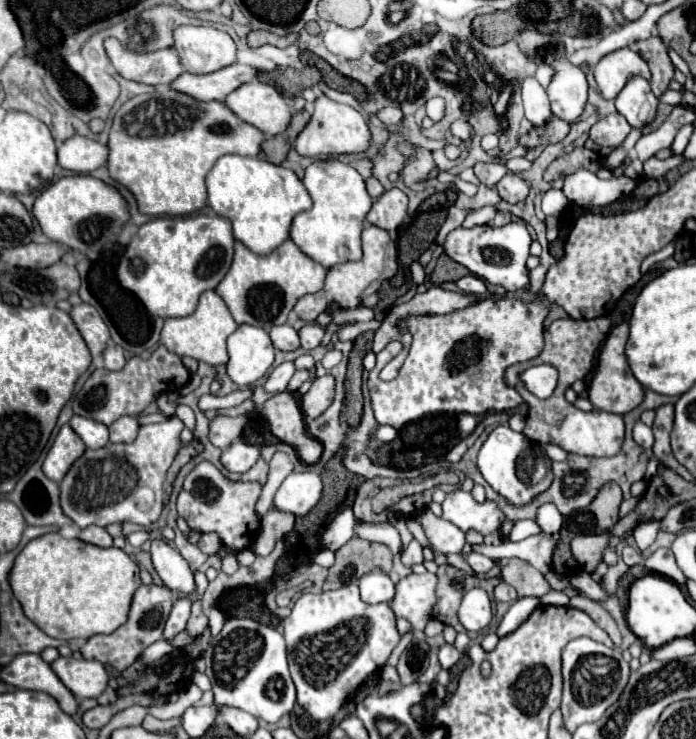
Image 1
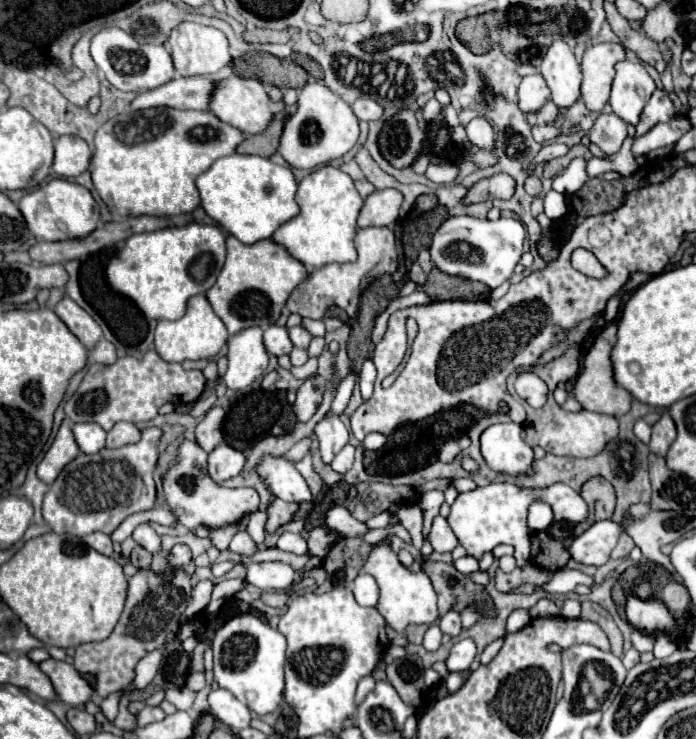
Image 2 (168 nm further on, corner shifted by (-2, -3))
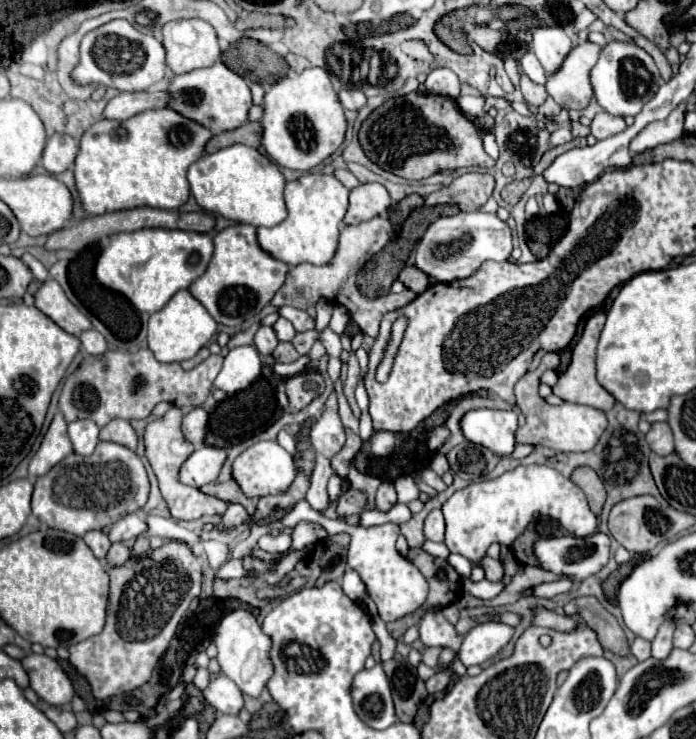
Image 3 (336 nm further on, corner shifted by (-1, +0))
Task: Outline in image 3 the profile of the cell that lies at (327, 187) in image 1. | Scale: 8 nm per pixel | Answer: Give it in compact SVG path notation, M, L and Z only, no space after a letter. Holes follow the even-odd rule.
M307 173L297 181L285 185L285 203L289 215L275 227L259 227L257 239L261 249L271 253L271 257L287 263L313 263L325 265L333 259L339 245L339 231L343 217L349 207L349 189L335 177L323 173Z

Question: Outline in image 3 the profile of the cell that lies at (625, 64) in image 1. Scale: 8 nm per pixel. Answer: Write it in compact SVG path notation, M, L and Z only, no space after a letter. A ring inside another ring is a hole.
M585 41L577 45L569 55L567 61L563 61L563 69L555 73L555 77L547 79L545 89L549 95L565 109L585 109L593 97L593 85L591 85L591 69L595 67L601 45Z

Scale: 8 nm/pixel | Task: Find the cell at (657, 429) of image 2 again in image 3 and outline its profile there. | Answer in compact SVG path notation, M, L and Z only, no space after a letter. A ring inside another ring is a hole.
M653 423L651 431L647 433L647 443L651 451L659 455L671 455L673 453L673 433L667 423Z

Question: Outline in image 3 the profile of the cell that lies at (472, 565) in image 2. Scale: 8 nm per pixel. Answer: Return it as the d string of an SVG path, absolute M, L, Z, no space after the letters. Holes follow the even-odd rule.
M449 555L447 561L455 567L455 571L457 571L461 577L471 577L473 563L467 561L467 557L463 557L463 555Z

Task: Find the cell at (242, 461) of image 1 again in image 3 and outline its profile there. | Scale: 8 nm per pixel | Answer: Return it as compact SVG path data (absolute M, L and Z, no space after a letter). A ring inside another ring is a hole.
M205 445L205 447L197 449L183 463L181 473L179 473L179 479L185 485L191 485L191 487L203 487L207 483L213 483L219 477L225 459L227 459L225 449Z

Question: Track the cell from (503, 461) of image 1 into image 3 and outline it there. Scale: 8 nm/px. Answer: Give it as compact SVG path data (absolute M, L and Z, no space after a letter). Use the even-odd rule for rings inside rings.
M475 409L469 411L463 421L463 435L501 455L507 457L515 449L515 431L517 431L517 413L515 411L497 411L497 409Z

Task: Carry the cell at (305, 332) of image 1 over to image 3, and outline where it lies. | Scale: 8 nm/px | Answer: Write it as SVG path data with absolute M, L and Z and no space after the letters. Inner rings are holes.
M283 317L273 325L273 329L275 329L275 333L277 333L277 337L279 337L281 341L291 341L291 339L295 337L293 325L291 325L287 319L283 319Z

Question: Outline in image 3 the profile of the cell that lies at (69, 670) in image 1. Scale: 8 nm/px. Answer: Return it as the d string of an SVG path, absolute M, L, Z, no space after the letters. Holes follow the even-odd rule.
M29 653L25 659L21 659L21 663L29 675L31 689L41 699L45 699L51 705L65 705L73 699L73 683L55 659L47 655Z

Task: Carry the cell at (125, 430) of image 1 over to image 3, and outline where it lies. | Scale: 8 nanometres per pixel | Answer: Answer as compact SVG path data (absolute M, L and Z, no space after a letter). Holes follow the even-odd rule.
M113 419L111 423L107 423L103 429L101 429L101 435L99 435L101 441L113 441L113 443L121 443L129 449L135 449L137 447L137 433L133 431L131 423L125 421L125 419Z

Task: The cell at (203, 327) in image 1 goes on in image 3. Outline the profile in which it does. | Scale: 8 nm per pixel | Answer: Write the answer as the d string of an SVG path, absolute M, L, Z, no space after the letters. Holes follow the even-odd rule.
M179 291L171 297L171 301L157 313L149 317L149 349L161 363L185 361L193 359L201 347L205 347L217 333L215 319L203 309L203 305L187 291Z

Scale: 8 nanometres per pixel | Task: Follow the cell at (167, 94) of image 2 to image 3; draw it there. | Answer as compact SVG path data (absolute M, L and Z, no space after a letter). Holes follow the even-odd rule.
M167 89L141 91L141 93L119 93L107 103L103 117L125 121L149 109L163 109L169 105L169 101L171 101L171 95Z

